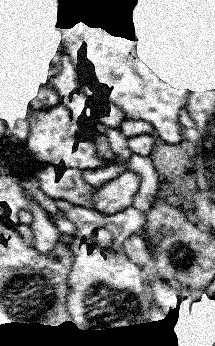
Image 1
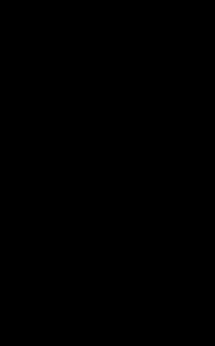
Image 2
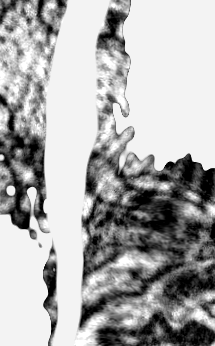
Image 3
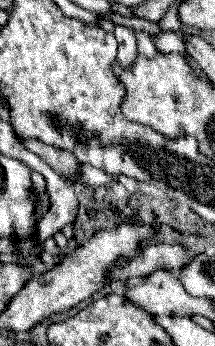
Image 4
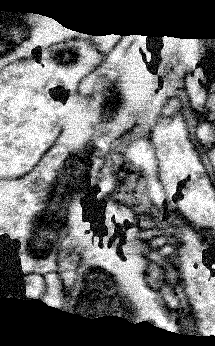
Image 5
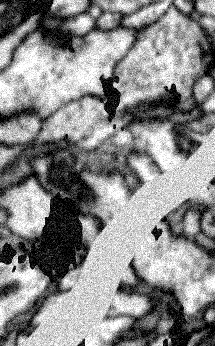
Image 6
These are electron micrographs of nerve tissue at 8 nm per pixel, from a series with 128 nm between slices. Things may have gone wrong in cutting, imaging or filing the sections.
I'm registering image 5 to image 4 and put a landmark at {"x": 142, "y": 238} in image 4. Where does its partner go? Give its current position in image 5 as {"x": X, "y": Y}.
{"x": 175, "y": 144}

